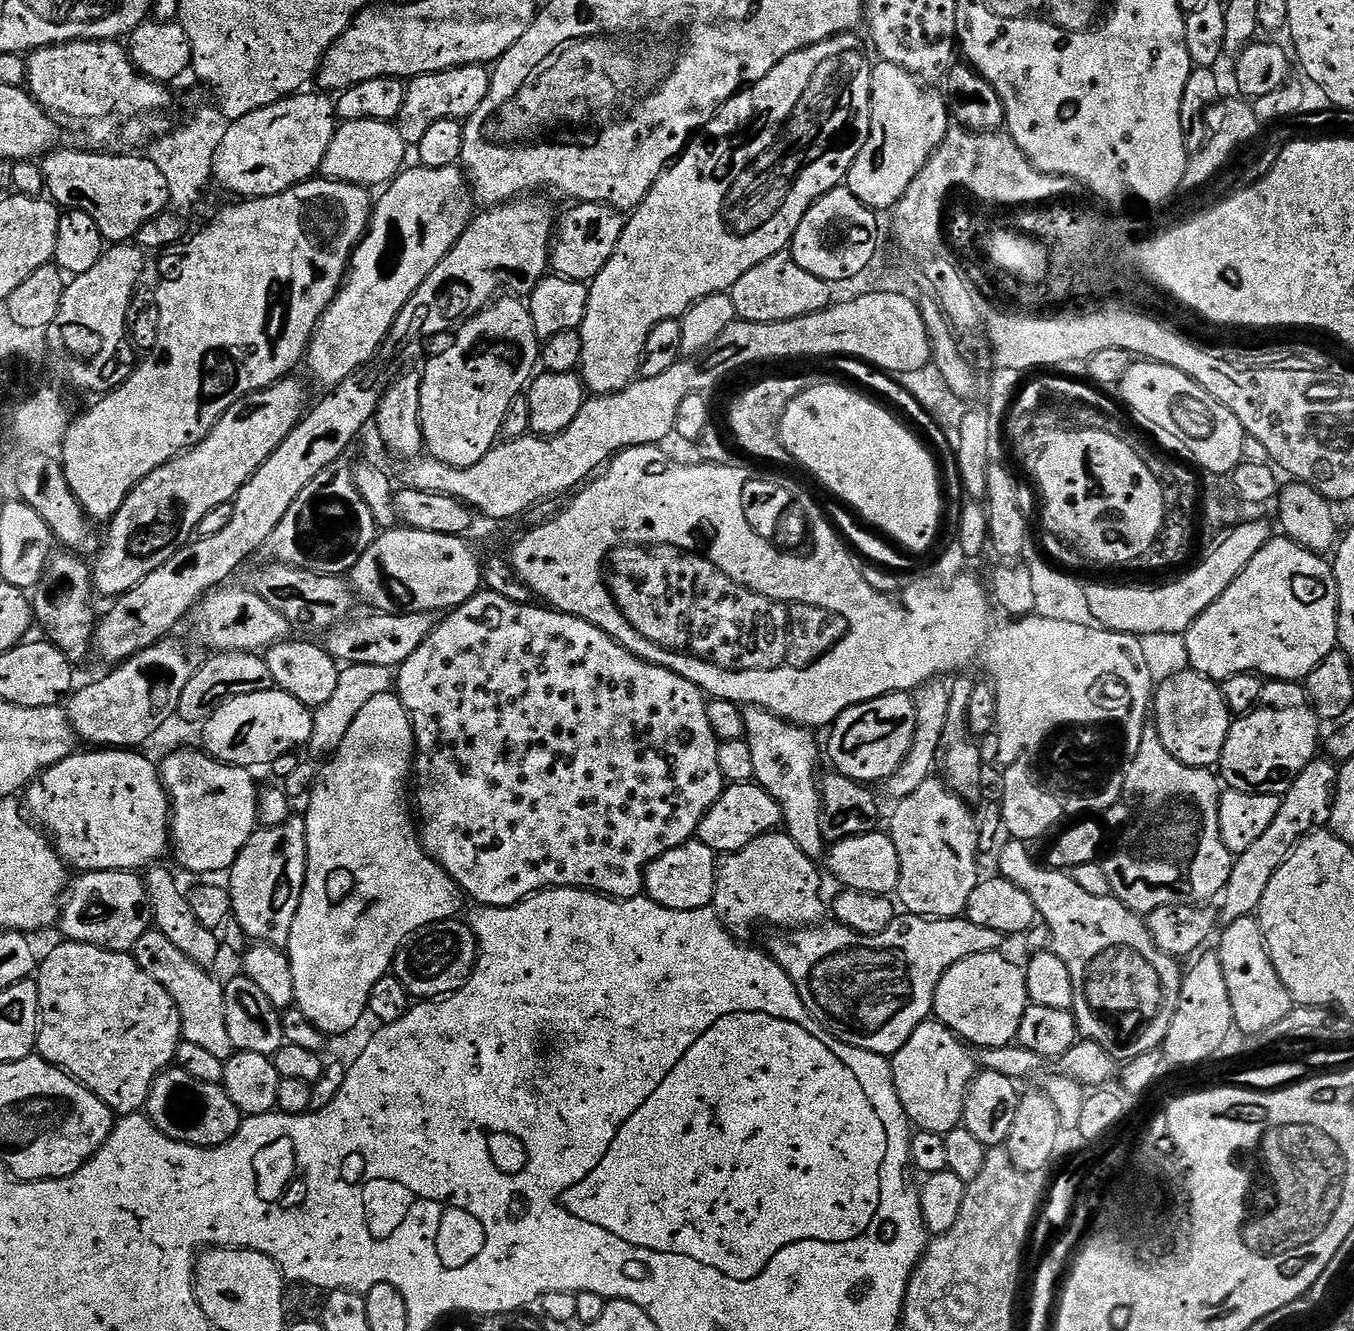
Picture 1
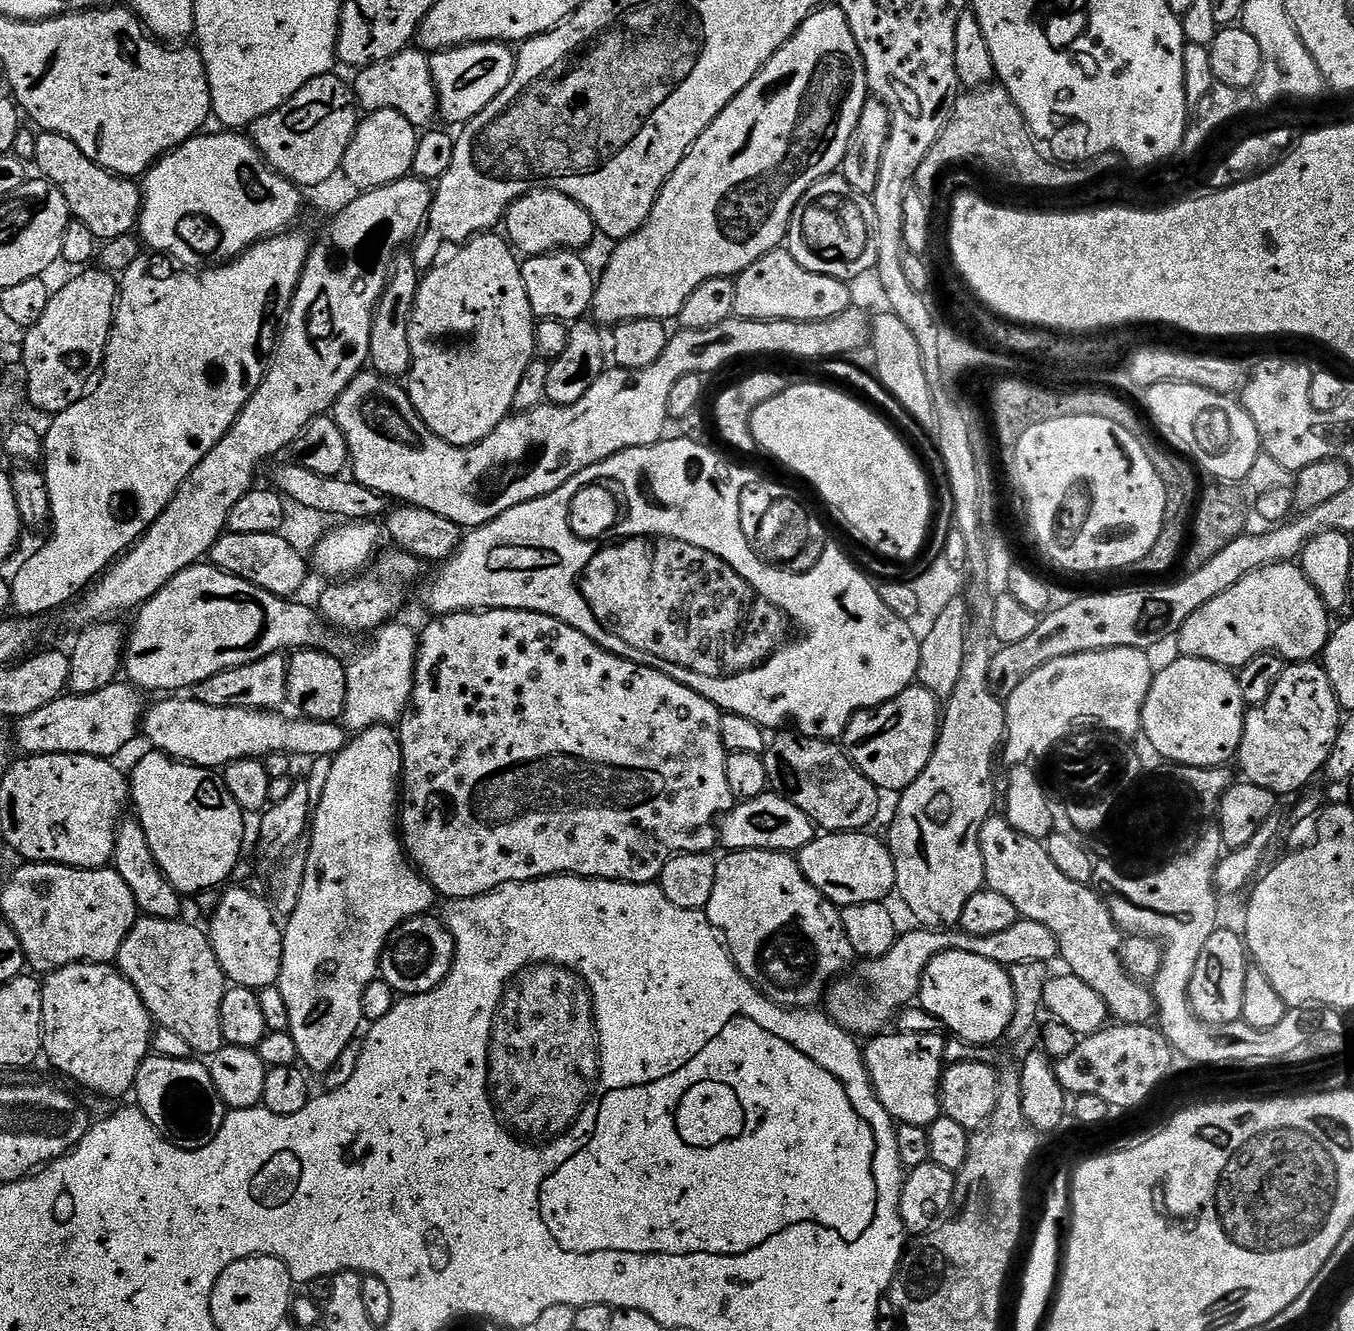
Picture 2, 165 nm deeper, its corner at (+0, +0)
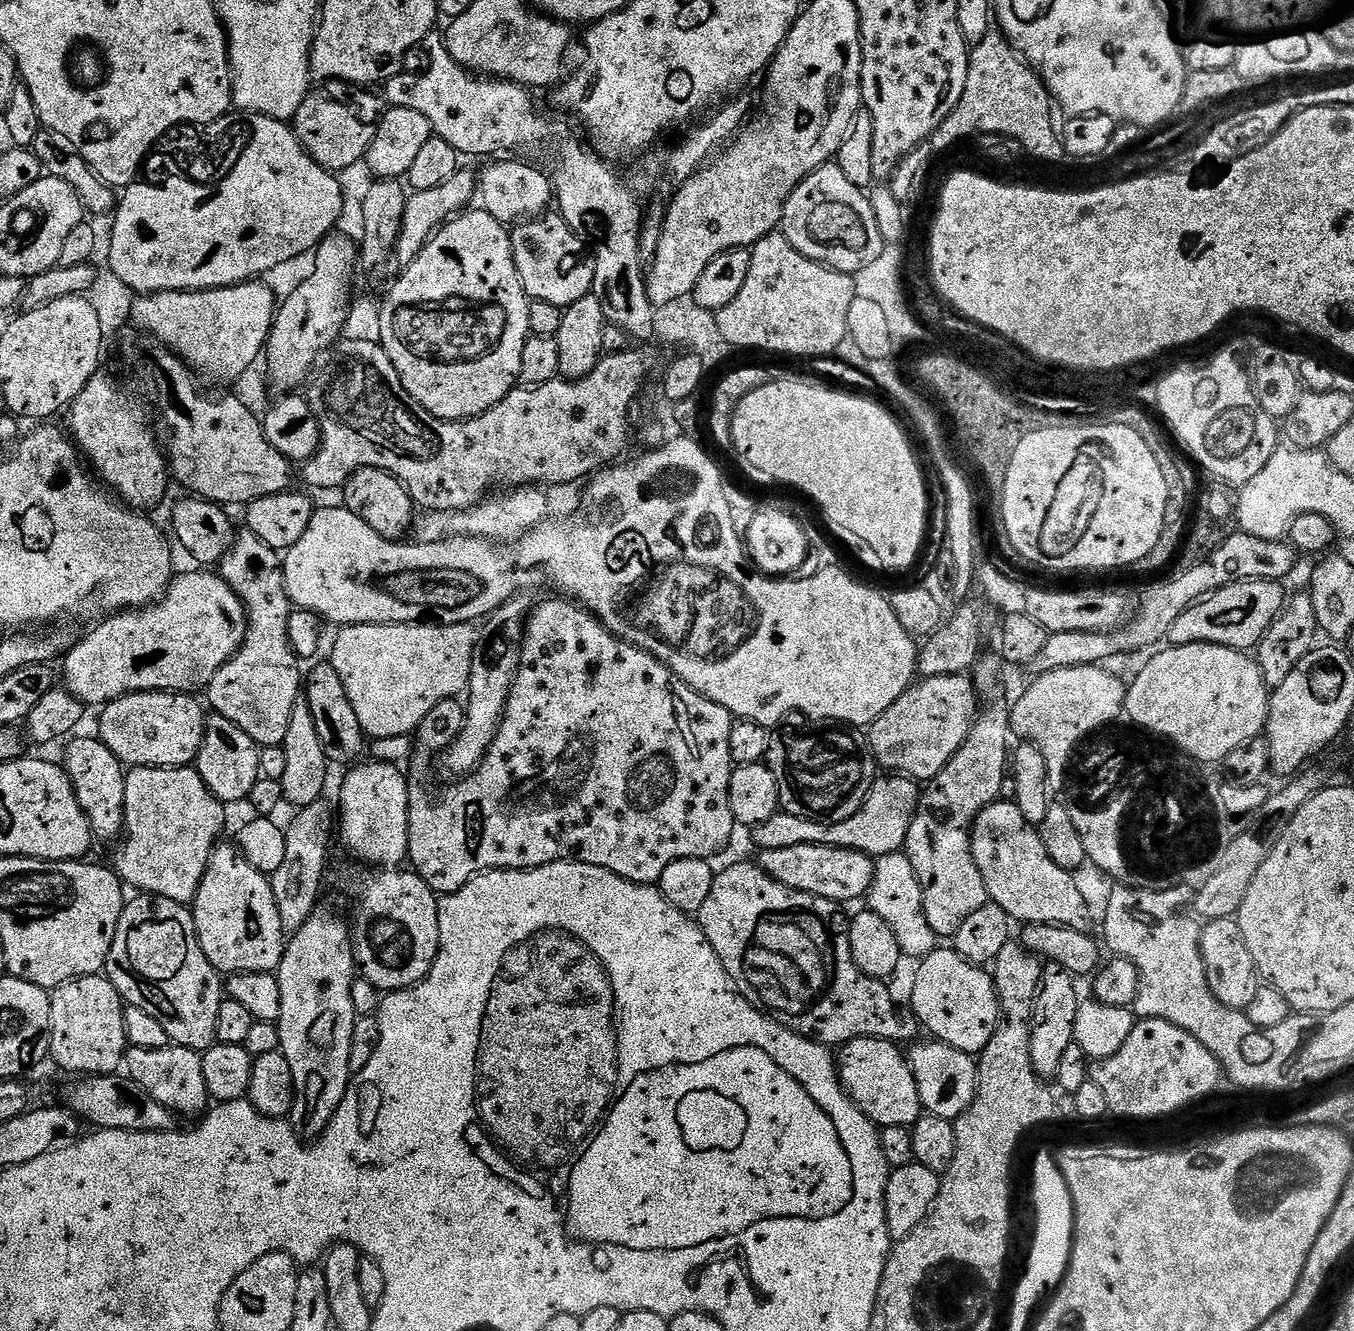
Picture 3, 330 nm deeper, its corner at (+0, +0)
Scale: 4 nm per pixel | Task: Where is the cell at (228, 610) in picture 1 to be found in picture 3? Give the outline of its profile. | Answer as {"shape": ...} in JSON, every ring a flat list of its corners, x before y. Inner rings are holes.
{"shape":[[196,570,200,572,184,572,175,577,169,584,167,592,160,597,154,604,149,604,147,608,138,608,135,610,125,610,109,615,88,637,77,639,76,645,72,647,67,656,63,657,64,680,62,676,63,687,67,688,72,696,76,696,85,706,103,706,119,696,127,696,130,692,179,692,181,694,196,694,207,689,208,684,214,678,214,674,225,662,233,656,241,646,244,645,244,639,248,633,248,612,244,609,244,603,230,590,230,586,215,571]]}

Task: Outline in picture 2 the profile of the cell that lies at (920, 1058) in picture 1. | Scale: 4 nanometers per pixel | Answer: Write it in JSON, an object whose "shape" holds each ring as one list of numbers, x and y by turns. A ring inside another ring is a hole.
{"shape":[[897,1031,896,1036,881,1034,871,1037,863,1045,864,1065,872,1080,872,1088,882,1106,892,1115,893,1121,910,1126,927,1128,942,1115,940,1106,940,1078,946,1067,946,1040,940,1034,906,1034]]}

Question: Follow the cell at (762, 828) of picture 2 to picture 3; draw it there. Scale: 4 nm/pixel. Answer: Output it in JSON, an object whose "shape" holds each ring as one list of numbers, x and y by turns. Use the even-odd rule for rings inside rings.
{"shape":[[884,774,872,784,871,790,866,794,866,802,862,802,858,814,854,814,854,818,846,818,846,822,823,824,817,820,798,818,781,810,774,818,770,818,770,822,762,822,754,829,757,849,786,850,786,846,825,844,831,848,865,852,873,858,889,856,891,852,899,852,907,845,910,822,914,822,921,791,921,785,910,776]]}

